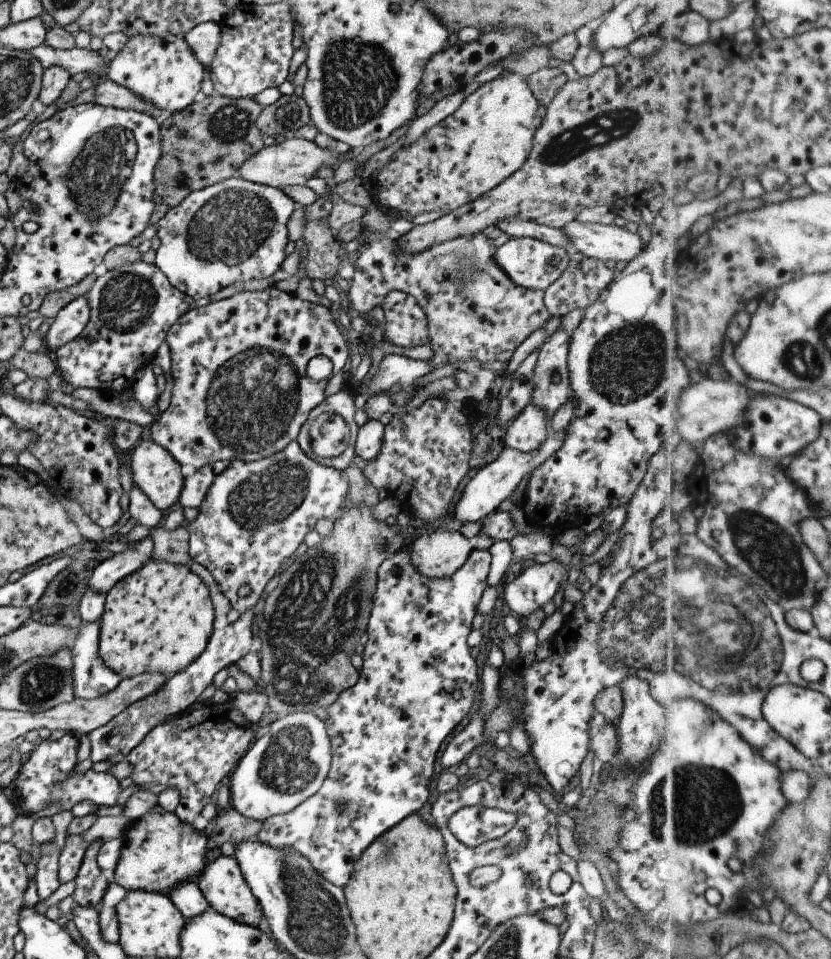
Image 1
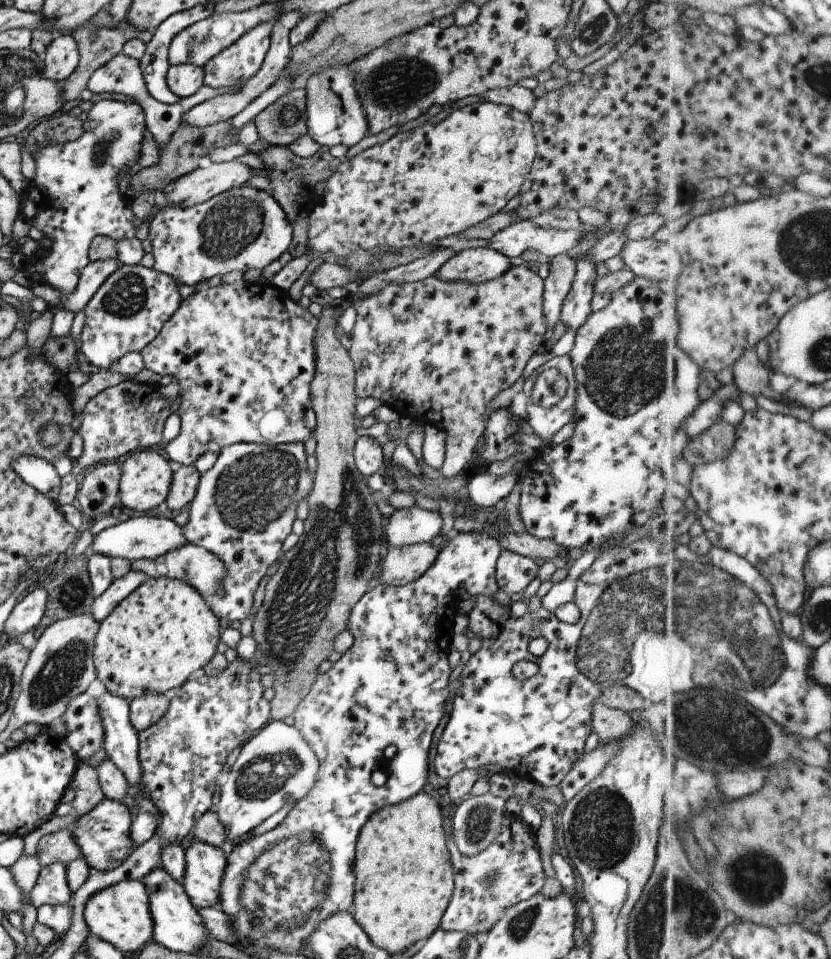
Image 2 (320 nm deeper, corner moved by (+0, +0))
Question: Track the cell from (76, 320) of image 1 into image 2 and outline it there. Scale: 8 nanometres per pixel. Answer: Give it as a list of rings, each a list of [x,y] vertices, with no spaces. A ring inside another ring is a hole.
[[[115,259],[88,261],[80,270],[75,288],[68,295],[61,295],[47,283],[35,284],[35,286],[31,286],[30,290],[33,298],[42,298],[51,310],[55,307],[56,310],[70,310],[75,314],[78,310],[84,308],[94,292],[118,266],[119,263]]]

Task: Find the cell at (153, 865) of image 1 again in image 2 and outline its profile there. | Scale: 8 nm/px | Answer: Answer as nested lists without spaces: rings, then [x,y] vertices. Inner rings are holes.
[[[103,797],[91,810],[84,815],[78,816],[75,827],[70,831],[73,842],[81,851],[80,856],[98,872],[113,870],[123,862],[123,859],[130,854],[132,848],[129,840],[130,814],[126,807],[116,801]]]

